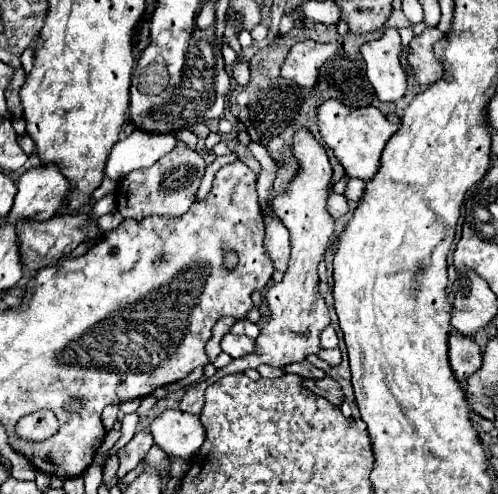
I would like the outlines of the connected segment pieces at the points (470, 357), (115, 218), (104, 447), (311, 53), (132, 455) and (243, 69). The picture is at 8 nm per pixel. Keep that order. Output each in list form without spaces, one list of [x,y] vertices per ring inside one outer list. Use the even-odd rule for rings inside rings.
[[[450,332],[448,356],[454,376],[460,382],[464,382],[470,374],[474,374],[482,366],[480,346],[474,340],[468,340],[468,336],[460,336],[458,332]]]
[[[110,212],[110,214],[104,214],[104,216],[100,216],[100,220],[98,220],[98,226],[100,226],[100,230],[106,234],[106,232],[110,232],[110,230],[114,230],[114,228],[118,228],[120,224],[122,224],[122,216],[120,216],[120,212]]]
[[[112,429],[106,433],[103,443],[101,444],[100,448],[97,450],[97,454],[105,454],[108,450],[110,450],[114,444],[118,441],[121,437],[120,430]]]
[[[314,40],[298,42],[286,56],[282,76],[286,80],[294,80],[298,86],[312,88],[316,86],[320,66],[324,64],[324,60],[332,58],[332,54],[336,54],[336,46],[318,44]]]
[[[140,430],[138,434],[134,434],[134,438],[124,448],[118,450],[118,458],[120,458],[118,478],[126,476],[130,470],[134,470],[138,466],[138,462],[148,454],[152,444],[154,444],[154,440],[148,430]]]
[[[238,60],[238,62],[234,64],[232,70],[234,70],[234,80],[236,80],[240,86],[246,86],[248,80],[250,80],[250,68],[248,68],[248,62]]]

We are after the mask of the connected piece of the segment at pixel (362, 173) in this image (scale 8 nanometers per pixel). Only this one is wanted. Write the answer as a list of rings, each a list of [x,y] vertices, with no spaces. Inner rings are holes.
[[[326,100],[318,106],[318,130],[322,142],[328,148],[332,148],[334,156],[344,166],[344,172],[348,176],[370,180],[378,172],[382,150],[390,136],[398,130],[398,124],[388,122],[386,116],[378,112],[374,106],[346,108],[340,100]]]

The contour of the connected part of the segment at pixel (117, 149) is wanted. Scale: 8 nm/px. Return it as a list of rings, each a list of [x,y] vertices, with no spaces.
[[[138,128],[114,144],[110,158],[106,162],[106,176],[114,182],[120,182],[128,172],[136,168],[148,168],[158,162],[164,154],[168,154],[176,144],[172,134],[152,134],[140,132]]]

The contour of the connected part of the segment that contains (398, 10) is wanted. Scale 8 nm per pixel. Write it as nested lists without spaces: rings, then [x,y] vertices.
[[[394,2],[392,4],[392,14],[390,14],[390,18],[386,20],[386,24],[384,24],[386,28],[390,28],[390,26],[396,26],[398,30],[400,28],[404,28],[404,26],[410,26],[410,22],[408,22],[408,18],[404,16],[404,12],[402,12],[402,4],[400,2]]]

